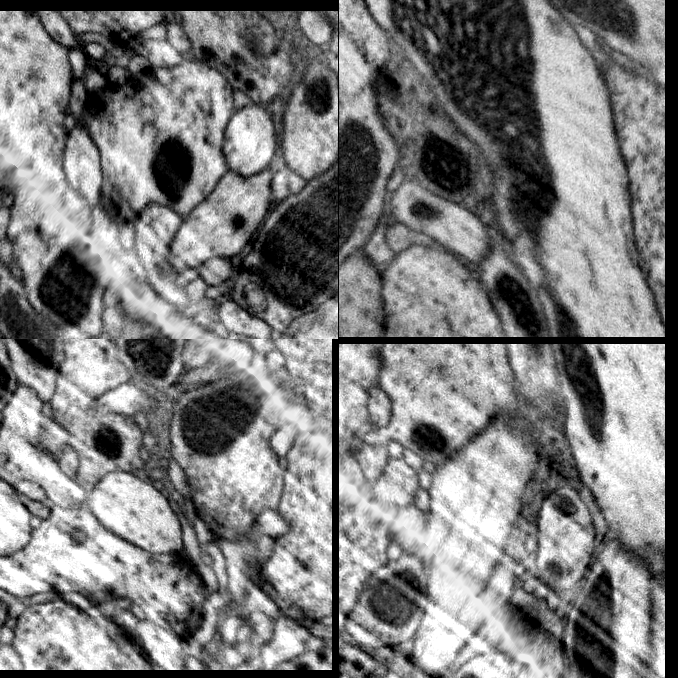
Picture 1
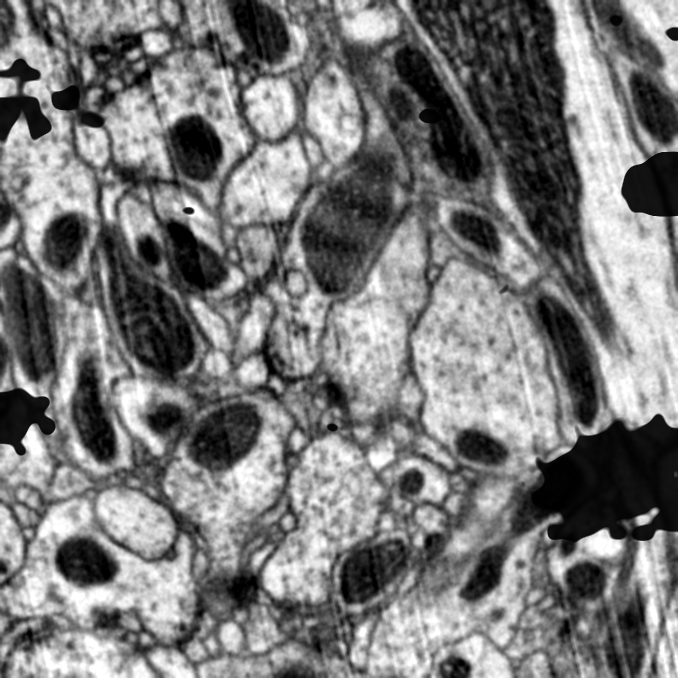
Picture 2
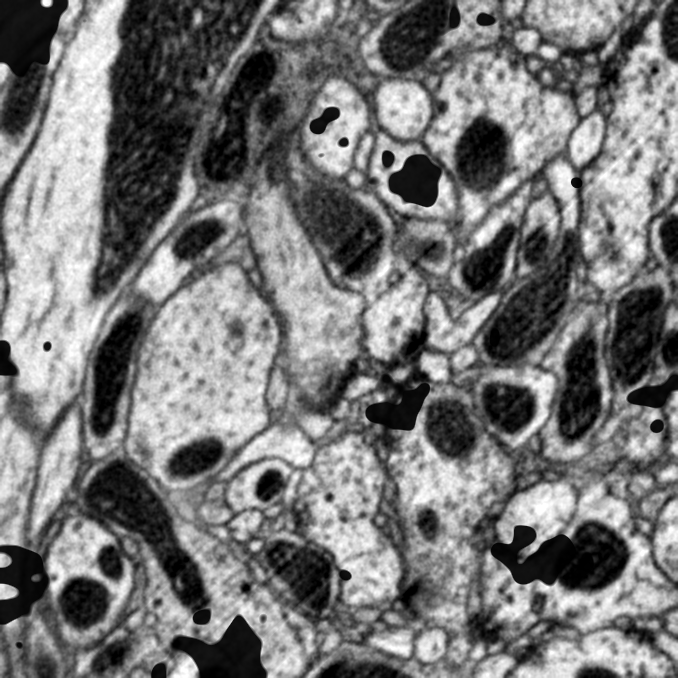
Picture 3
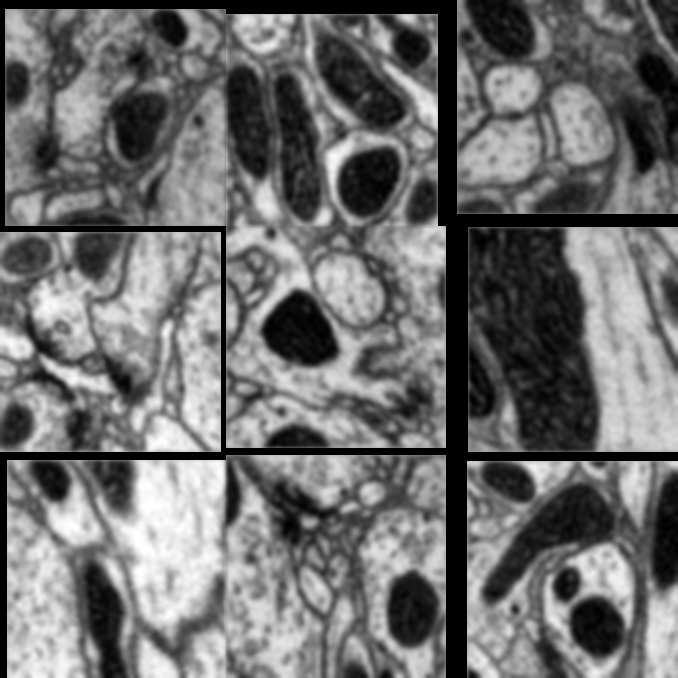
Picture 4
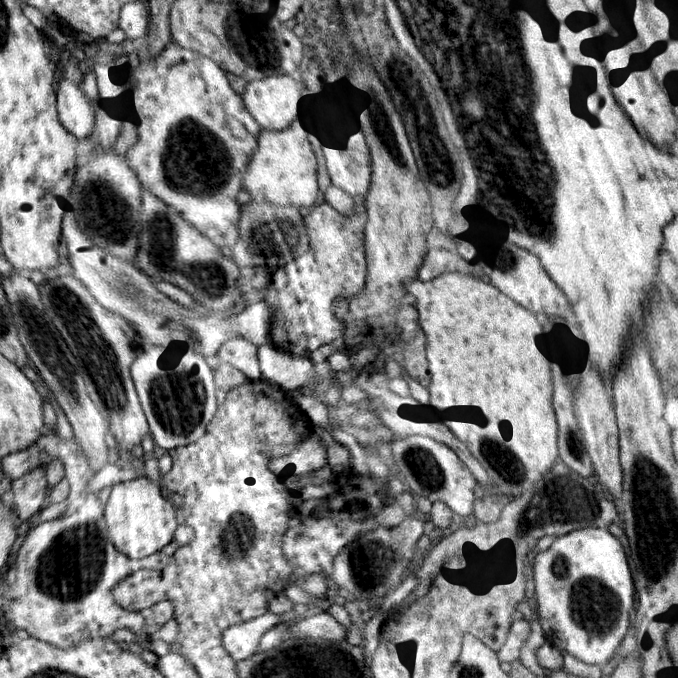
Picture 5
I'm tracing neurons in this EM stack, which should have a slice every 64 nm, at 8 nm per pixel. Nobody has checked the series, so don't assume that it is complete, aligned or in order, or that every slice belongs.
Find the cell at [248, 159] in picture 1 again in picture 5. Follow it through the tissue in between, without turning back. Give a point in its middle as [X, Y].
[272, 104]

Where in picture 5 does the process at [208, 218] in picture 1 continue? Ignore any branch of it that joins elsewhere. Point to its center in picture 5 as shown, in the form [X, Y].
[287, 173]

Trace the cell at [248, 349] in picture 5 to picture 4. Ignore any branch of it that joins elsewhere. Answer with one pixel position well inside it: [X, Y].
[12, 341]

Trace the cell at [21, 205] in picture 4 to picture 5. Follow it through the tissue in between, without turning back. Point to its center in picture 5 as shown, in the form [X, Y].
[241, 640]

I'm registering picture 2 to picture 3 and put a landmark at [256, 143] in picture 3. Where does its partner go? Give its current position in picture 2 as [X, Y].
[418, 140]

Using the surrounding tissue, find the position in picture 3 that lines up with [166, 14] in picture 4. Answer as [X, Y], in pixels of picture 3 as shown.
[274, 471]

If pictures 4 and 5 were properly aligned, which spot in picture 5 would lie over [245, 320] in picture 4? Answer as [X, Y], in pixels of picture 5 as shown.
[13, 551]

